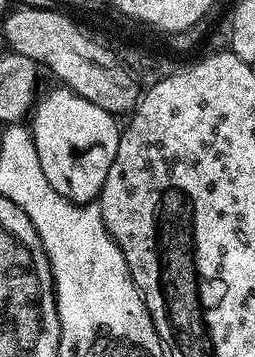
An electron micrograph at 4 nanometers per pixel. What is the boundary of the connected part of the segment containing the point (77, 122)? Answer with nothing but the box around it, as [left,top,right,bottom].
[29,88,120,206]

